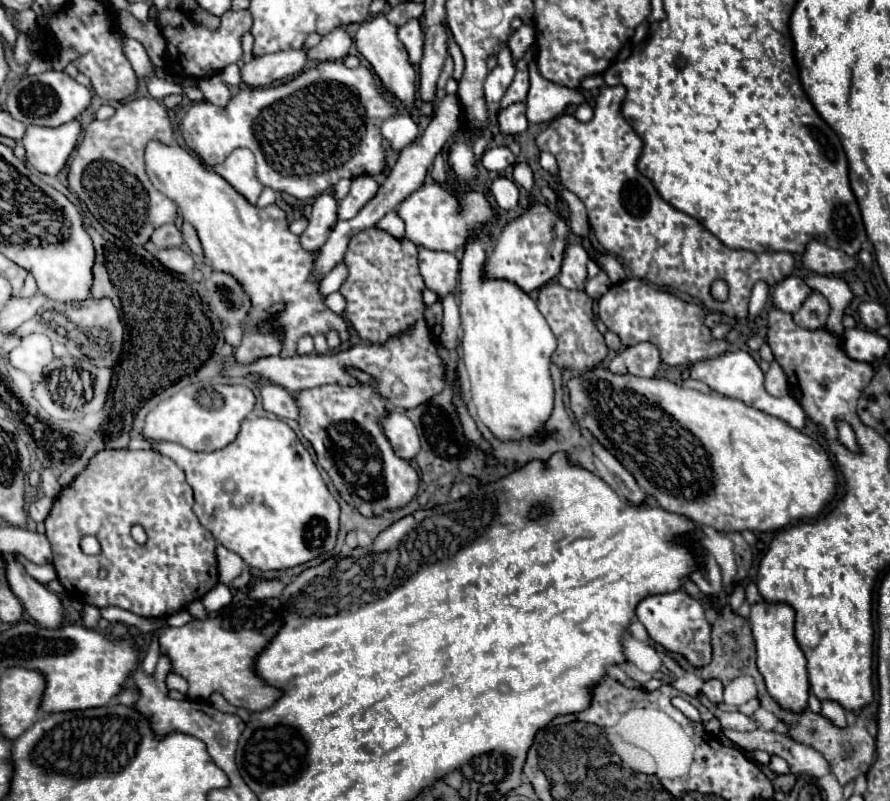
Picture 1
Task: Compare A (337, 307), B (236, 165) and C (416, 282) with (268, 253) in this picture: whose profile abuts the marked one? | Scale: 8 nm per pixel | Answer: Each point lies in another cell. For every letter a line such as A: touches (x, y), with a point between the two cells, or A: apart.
A: touches (330, 309)
B: touches (233, 187)
C: touches (346, 322)

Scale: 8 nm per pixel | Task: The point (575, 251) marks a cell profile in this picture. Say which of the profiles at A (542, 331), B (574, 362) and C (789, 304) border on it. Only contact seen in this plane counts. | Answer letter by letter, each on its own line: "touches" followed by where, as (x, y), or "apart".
A: apart
B: touches (566, 287)
C: apart

